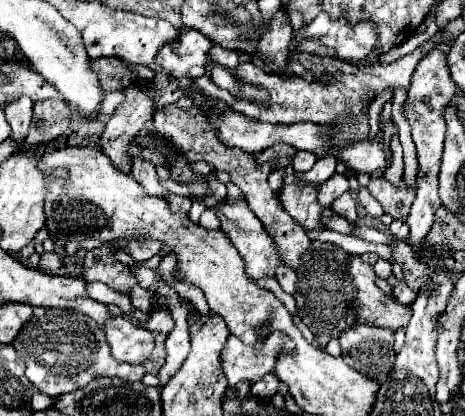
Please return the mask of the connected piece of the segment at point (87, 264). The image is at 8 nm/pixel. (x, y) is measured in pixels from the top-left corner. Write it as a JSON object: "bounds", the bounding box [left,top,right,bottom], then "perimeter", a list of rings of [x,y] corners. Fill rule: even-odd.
{"bounds":[84,245,138,293],"perimeter":[[[110,245],[88,251],[86,259],[84,259],[84,277],[86,277],[86,281],[102,281],[110,289],[126,293],[130,287],[136,285],[132,271],[138,267],[138,263],[132,267],[122,265],[120,261],[114,259],[116,251],[118,249],[110,247]]]}

